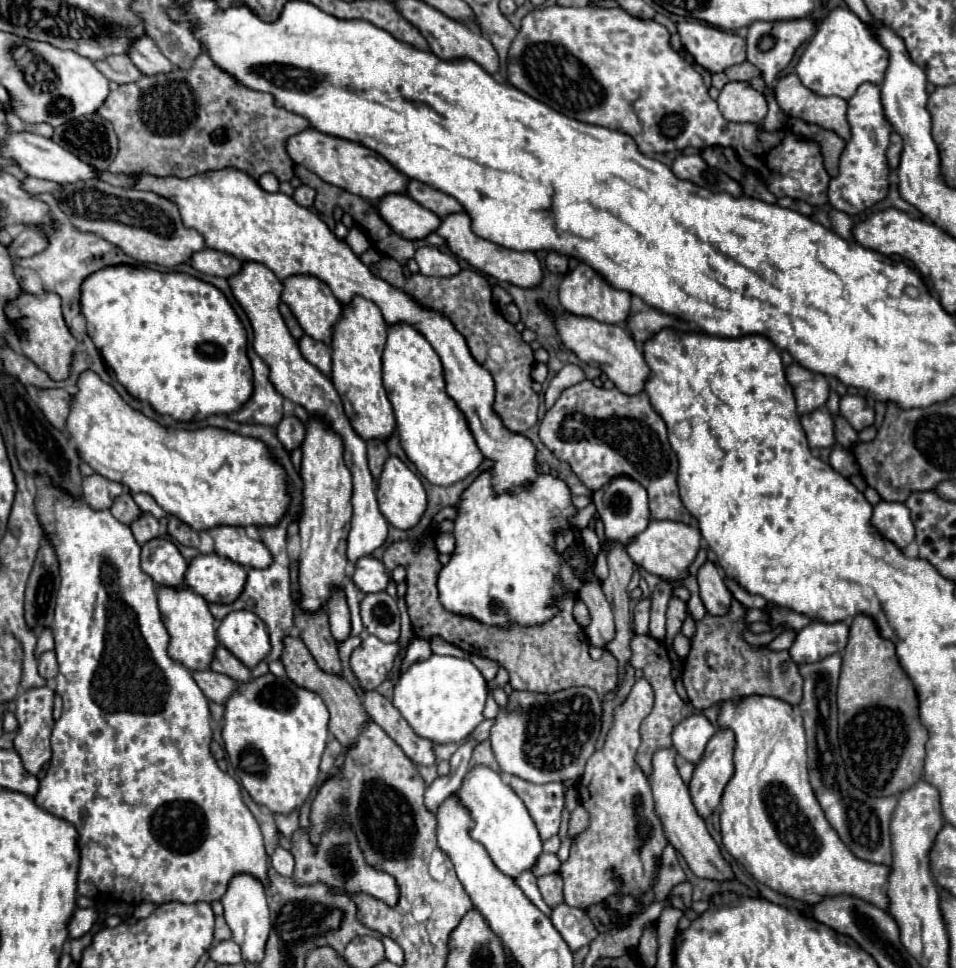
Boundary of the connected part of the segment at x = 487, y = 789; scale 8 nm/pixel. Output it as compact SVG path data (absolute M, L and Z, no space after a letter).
M487 767L471 769L465 775L457 795L461 803L471 811L471 815L475 815L475 827L471 829L471 837L487 849L491 861L501 873L511 879L517 879L523 871L531 871L537 865L543 853L543 841L539 837L539 831L525 803L515 795L515 791L507 783L503 783L499 773Z

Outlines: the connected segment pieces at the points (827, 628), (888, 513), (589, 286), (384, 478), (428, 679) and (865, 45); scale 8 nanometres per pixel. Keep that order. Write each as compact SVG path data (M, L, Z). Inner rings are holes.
M811 621L797 633L789 649L789 655L791 659L795 659L797 665L817 663L827 655L841 653L847 645L847 637L849 637L849 627L845 623Z
M879 501L871 517L873 527L899 549L905 549L915 539L915 529L909 517L909 509L903 503Z
M579 263L573 271L569 271L565 275L565 279L559 285L559 301L563 305L563 309L571 315L577 317L591 317L597 319L601 323L623 323L629 315L629 307L631 307L631 293L629 291L619 291L613 289L601 273L597 273L593 267L589 267L587 263Z
M389 457L383 467L377 499L385 519L401 531L415 527L427 509L427 493L423 483L397 457Z
M431 655L425 661L419 661L415 665L411 665L399 679L399 683L395 685L395 695L393 695L393 705L399 709L399 713L407 719L407 723L413 727L413 731L419 737L431 739L433 743L441 745L441 743L451 743L451 741L461 741L465 739L469 733L473 733L473 729L485 719L483 717L483 709L487 703L487 681L481 675L481 671L469 661L469 659L459 659L459 657L451 657L451 655Z
M845 7L833 9L823 19L823 23L817 27L817 33L807 43L795 67L795 73L799 75L801 83L809 87L813 93L837 95L843 99L851 99L857 87L865 81L881 85L885 71L887 71L887 49L877 41L875 29Z

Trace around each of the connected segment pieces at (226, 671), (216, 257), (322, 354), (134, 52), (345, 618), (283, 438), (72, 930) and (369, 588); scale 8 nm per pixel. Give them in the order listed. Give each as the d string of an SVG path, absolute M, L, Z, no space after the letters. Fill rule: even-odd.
M223 645L217 647L211 669L215 673L223 673L223 675L227 675L239 683L247 683L247 679L251 679L249 669L235 655L231 655L231 651L227 651Z
M203 249L203 251L197 251L191 259L191 265L197 269L197 271L203 271L207 275L217 275L217 277L233 277L235 273L241 271L243 267L243 261L239 261L237 257L229 255L229 253L221 253L221 251L215 251L215 249Z
M303 335L299 339L299 349L303 357L315 365L323 375L331 375L331 349L323 341L315 341L309 335Z
M141 37L135 41L129 49L129 57L145 75L175 71L175 65L163 55L163 51L159 51L159 47L155 47L155 41L151 37Z
M337 591L331 601L327 603L327 611L329 611L329 625L331 625L331 633L337 641L343 641L349 637L351 625L349 625L349 607L345 601L345 593Z
M283 415L283 419L275 427L275 433L277 433L279 441L285 445L285 449L293 451L295 447L301 445L301 441L305 437L305 427L295 415Z
M93 907L93 909L77 909L75 915L71 917L69 921L69 937L71 939L77 939L77 937L83 937L85 933L91 931L93 923L97 921L99 917L99 911Z
M363 557L355 563L353 581L363 593L379 593L379 591L387 589L391 575L389 575L387 567L383 567L383 561L379 561L375 557Z

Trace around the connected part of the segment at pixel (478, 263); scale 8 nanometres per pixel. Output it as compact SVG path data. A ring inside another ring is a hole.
M453 213L453 215L447 215L443 219L443 223L439 225L437 233L441 237L447 239L449 243L449 249L459 255L461 259L465 259L469 265L473 265L475 269L495 277L497 281L505 281L505 283L513 283L513 285L519 285L519 287L525 287L525 289L531 289L531 287L539 287L541 281L543 281L543 269L541 269L541 263L539 259L535 257L533 251L513 251L513 249L507 249L507 247L501 247L501 245L495 245L487 239L481 239L477 237L473 231L471 231L471 219L467 213Z

